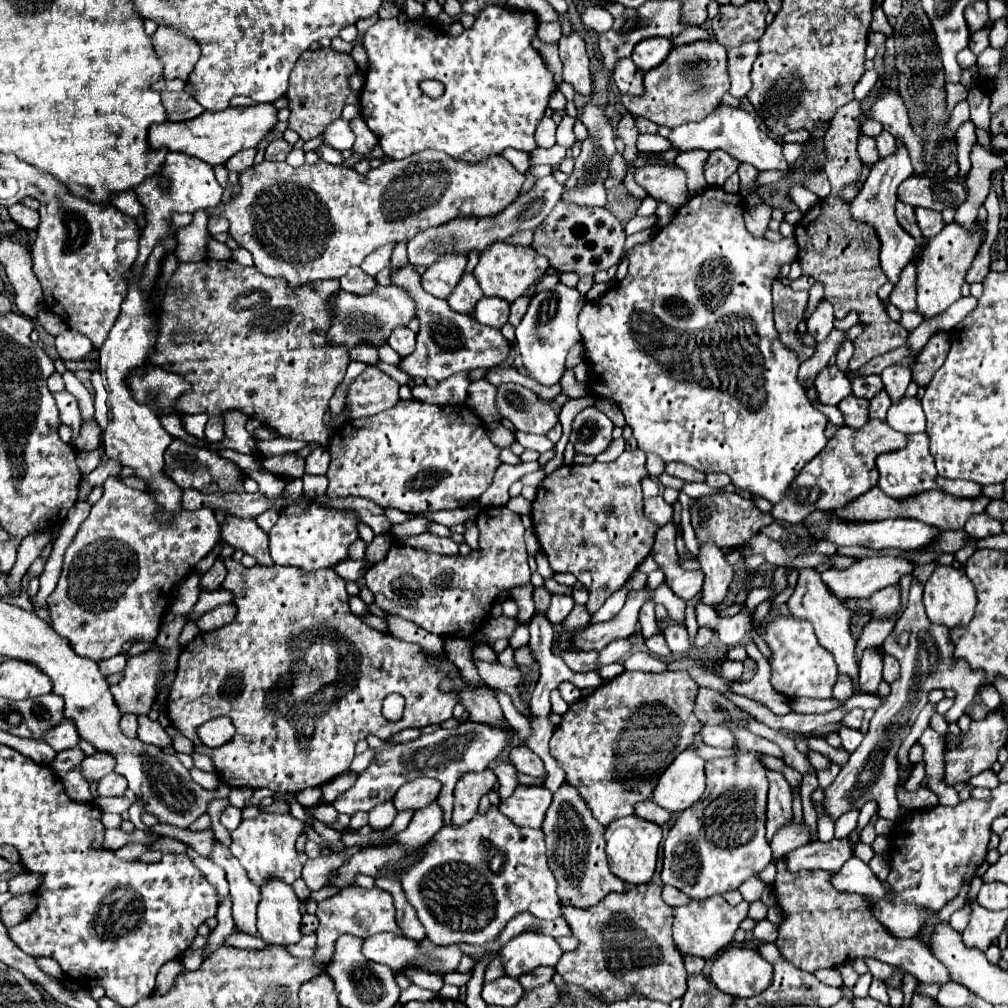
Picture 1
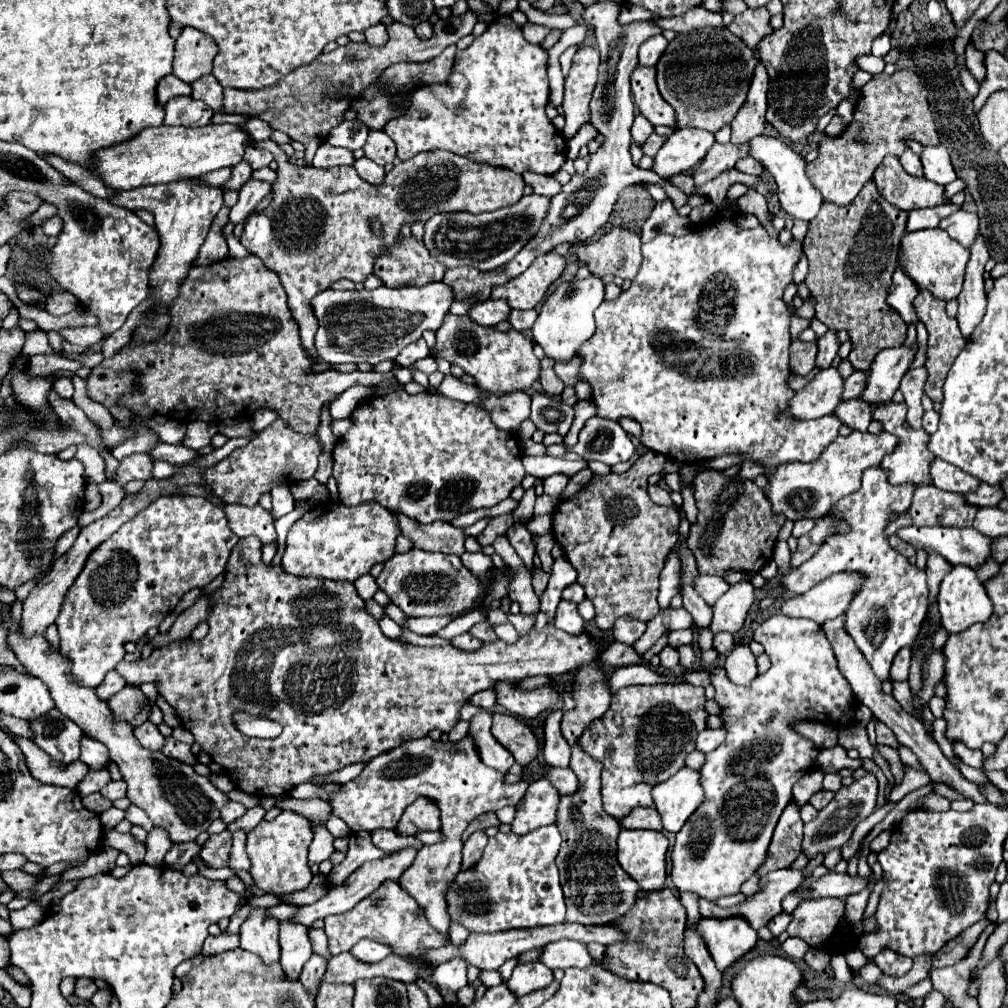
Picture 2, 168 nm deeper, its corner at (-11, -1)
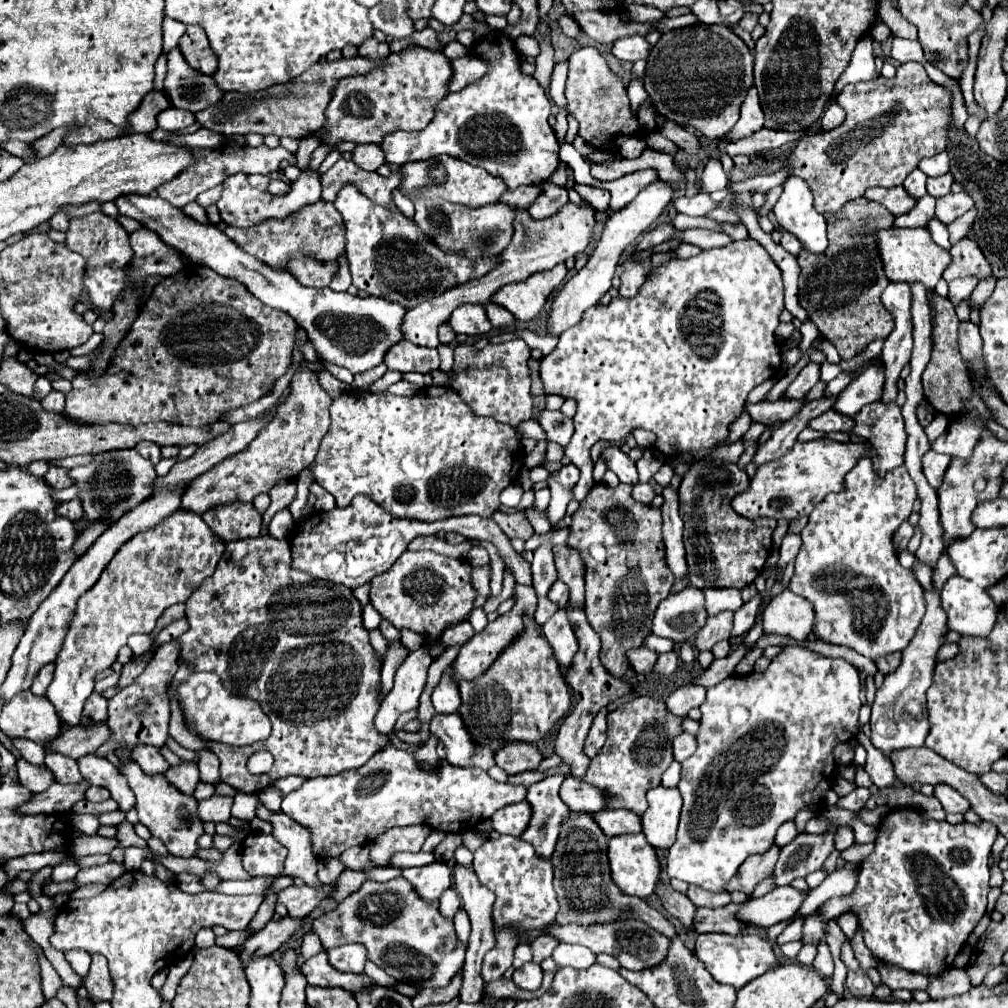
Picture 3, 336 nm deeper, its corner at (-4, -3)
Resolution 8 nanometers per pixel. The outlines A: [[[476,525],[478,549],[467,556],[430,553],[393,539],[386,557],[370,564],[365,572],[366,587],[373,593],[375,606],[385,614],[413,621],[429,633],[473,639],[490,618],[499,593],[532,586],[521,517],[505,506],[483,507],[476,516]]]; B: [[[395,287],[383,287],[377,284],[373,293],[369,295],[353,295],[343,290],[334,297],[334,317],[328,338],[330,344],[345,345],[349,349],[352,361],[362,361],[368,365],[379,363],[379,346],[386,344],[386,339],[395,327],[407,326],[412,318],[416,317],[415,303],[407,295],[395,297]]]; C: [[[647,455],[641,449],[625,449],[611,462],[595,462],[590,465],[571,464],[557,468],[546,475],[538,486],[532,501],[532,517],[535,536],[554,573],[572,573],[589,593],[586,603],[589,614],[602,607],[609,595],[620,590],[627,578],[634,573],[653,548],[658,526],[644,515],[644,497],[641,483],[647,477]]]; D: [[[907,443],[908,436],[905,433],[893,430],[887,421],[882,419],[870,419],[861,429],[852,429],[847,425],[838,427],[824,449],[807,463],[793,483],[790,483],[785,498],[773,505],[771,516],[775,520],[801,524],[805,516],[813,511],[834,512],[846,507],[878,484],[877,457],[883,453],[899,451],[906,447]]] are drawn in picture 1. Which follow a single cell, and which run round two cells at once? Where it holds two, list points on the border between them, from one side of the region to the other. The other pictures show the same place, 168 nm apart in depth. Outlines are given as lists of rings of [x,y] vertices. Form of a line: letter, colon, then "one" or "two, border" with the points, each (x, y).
A: one
B: two, border (378, 346), (370, 342), (361, 342), (350, 350)
C: one
D: one

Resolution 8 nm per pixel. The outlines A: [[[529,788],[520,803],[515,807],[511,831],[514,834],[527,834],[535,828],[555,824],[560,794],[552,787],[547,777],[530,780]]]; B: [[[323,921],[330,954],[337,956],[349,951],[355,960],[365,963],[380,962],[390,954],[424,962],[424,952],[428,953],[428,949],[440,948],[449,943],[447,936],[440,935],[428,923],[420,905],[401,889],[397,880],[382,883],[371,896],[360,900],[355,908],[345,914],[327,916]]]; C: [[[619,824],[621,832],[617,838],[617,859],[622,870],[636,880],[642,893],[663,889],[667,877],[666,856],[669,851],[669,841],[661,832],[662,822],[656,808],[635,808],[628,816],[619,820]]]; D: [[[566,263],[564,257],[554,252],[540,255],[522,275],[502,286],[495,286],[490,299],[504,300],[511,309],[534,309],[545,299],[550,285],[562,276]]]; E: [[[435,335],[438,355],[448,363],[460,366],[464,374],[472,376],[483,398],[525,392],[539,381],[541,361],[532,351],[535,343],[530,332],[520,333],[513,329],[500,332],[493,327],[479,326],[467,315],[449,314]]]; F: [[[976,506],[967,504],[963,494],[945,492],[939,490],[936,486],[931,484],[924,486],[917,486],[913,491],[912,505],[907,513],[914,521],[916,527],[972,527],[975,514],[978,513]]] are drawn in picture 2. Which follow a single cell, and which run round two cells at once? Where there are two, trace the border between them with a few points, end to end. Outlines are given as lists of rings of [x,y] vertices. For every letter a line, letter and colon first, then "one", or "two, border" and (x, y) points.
A: one
B: two, border (349, 951), (360, 939), (368, 938), (385, 943), (392, 953)
C: two, border (621, 829), (654, 829), (660, 831)
D: one
E: one
F: one

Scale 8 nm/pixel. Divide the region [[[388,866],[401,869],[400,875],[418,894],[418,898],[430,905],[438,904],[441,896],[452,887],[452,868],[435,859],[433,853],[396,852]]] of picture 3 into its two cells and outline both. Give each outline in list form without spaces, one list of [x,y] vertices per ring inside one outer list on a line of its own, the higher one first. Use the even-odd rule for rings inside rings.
[[[424,851],[420,852],[396,852],[391,856],[388,866],[392,868],[405,869],[408,867],[422,866],[434,862],[435,855]]]
[[[439,860],[401,869],[400,875],[412,886],[418,898],[430,905],[438,904],[443,893],[448,888],[453,888],[452,868]]]

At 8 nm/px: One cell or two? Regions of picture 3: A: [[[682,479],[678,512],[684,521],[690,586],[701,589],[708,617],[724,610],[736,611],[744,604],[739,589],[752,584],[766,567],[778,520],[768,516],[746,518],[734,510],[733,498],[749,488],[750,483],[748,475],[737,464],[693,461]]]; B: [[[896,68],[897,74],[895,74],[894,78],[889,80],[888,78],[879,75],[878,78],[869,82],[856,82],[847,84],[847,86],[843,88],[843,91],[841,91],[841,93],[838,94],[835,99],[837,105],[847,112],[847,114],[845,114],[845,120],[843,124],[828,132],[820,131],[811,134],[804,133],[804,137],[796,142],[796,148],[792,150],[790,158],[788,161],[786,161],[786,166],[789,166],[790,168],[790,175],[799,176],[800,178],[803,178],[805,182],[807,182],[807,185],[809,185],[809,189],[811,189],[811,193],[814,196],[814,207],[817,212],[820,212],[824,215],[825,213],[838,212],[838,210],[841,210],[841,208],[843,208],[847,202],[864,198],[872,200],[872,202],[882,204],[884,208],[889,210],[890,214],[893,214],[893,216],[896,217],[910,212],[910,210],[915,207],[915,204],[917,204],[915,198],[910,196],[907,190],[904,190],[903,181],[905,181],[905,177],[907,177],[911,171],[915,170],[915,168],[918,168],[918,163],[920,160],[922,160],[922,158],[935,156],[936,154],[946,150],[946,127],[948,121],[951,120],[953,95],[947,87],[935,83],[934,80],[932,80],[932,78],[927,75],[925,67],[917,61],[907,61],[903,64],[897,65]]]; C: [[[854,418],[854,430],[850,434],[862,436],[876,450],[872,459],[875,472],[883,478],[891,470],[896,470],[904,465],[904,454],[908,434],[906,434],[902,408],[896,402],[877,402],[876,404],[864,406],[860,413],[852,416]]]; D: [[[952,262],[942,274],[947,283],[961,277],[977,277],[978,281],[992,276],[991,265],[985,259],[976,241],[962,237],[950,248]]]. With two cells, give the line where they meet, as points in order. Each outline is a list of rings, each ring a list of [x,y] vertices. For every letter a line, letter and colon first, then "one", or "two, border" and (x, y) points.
A: two, border (701, 589), (707, 586), (734, 587), (738, 589)
B: two, border (902, 185), (892, 185), (890, 187), (872, 185), (863, 194), (863, 197)
C: one
D: one

